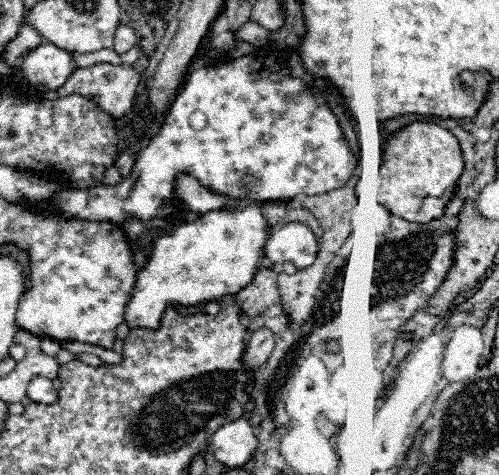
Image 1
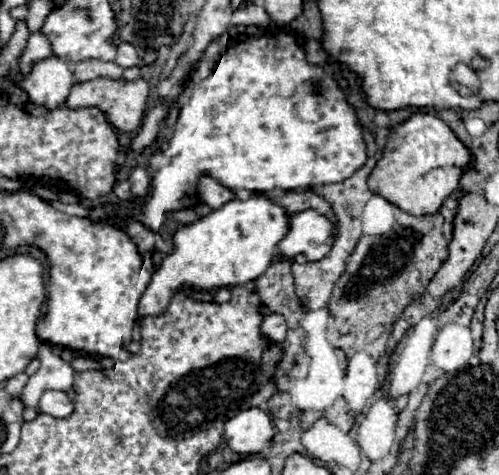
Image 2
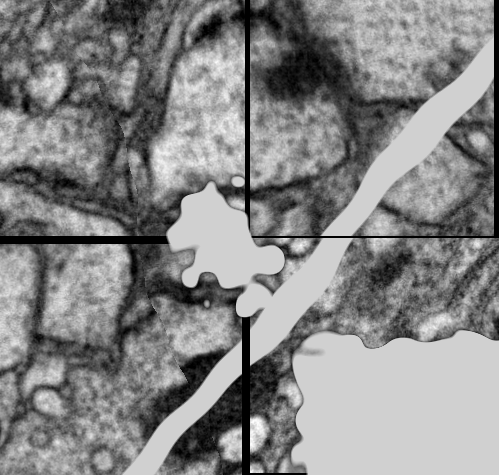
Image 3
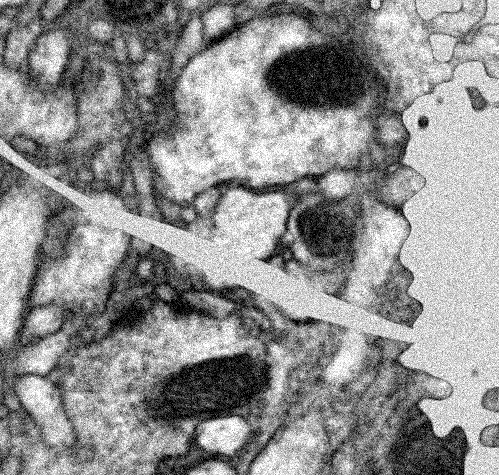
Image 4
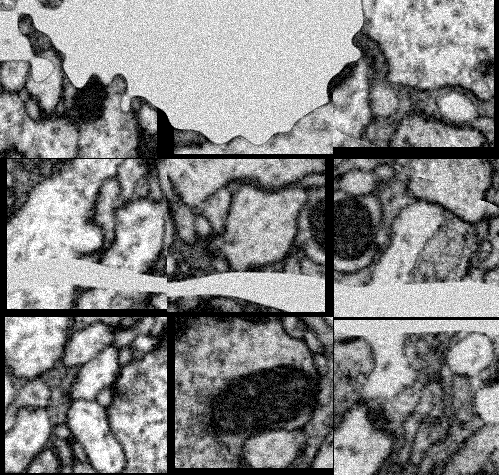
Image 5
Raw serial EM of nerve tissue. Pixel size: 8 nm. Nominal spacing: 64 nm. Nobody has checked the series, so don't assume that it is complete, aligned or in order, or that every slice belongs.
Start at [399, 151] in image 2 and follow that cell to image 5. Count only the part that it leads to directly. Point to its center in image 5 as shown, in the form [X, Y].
[454, 174]

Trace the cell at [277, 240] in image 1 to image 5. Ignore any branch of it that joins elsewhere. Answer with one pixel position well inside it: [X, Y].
[342, 230]

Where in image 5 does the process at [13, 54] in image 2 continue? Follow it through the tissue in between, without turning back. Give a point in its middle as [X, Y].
[15, 67]

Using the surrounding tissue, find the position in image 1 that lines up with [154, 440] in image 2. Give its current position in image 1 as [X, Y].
[141, 450]

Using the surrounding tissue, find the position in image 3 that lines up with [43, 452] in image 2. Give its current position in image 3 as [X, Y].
[33, 449]

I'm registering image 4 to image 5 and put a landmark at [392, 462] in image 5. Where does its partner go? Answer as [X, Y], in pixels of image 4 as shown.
[349, 444]

